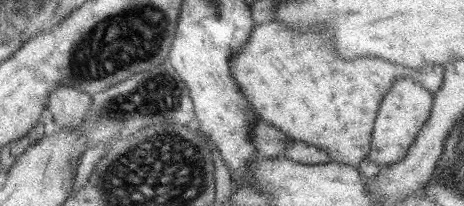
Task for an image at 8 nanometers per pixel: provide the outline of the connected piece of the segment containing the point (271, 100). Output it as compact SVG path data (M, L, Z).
M275 20L254 25L243 50L239 50L239 54L233 54L231 58L230 75L258 120L268 122L293 141L301 141L324 150L329 161L355 167L360 161L367 159L378 104L391 83L399 77L411 77L433 94L441 86L444 67L441 64L427 64L419 70L411 70L379 58L343 61L335 58L327 36L319 36L317 32L321 32L321 28L305 32L287 30L283 22Z

